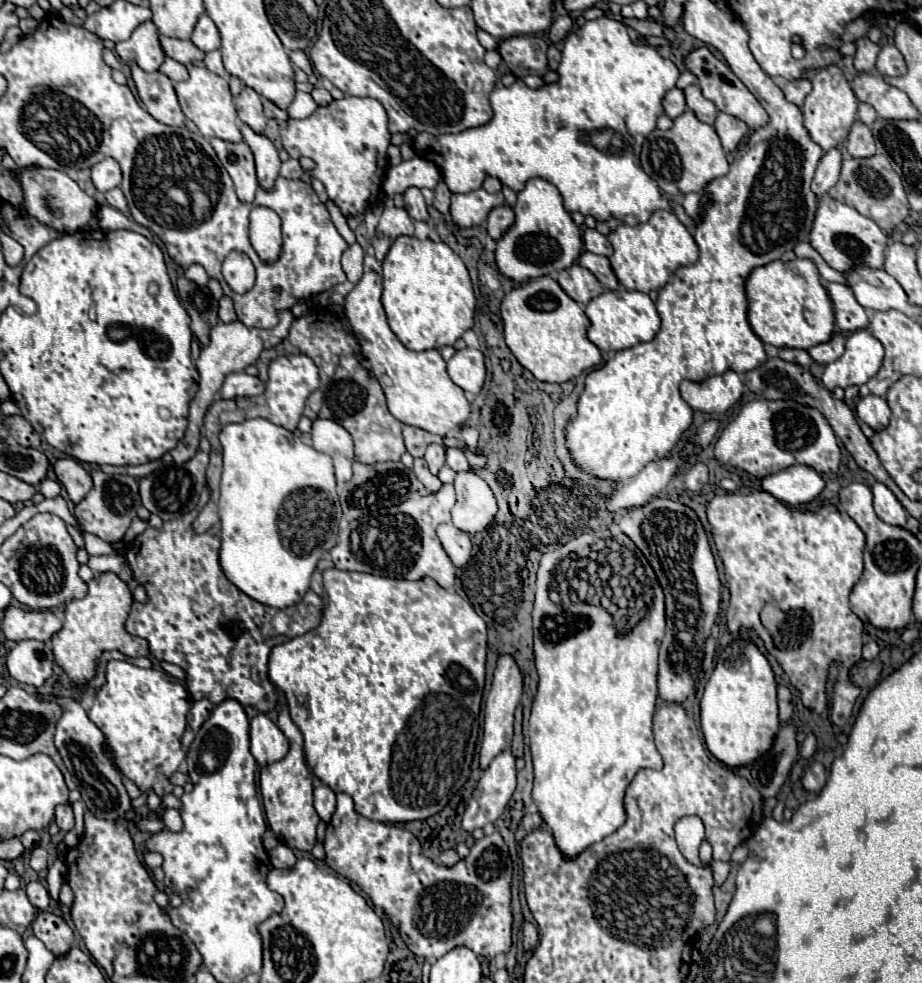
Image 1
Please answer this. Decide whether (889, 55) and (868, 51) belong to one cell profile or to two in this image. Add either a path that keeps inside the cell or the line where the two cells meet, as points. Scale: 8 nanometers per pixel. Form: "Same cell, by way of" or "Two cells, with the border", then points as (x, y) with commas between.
Two cells, with the border (876, 72), (876, 62), (878, 59), (878, 54), (881, 50), (881, 44)

